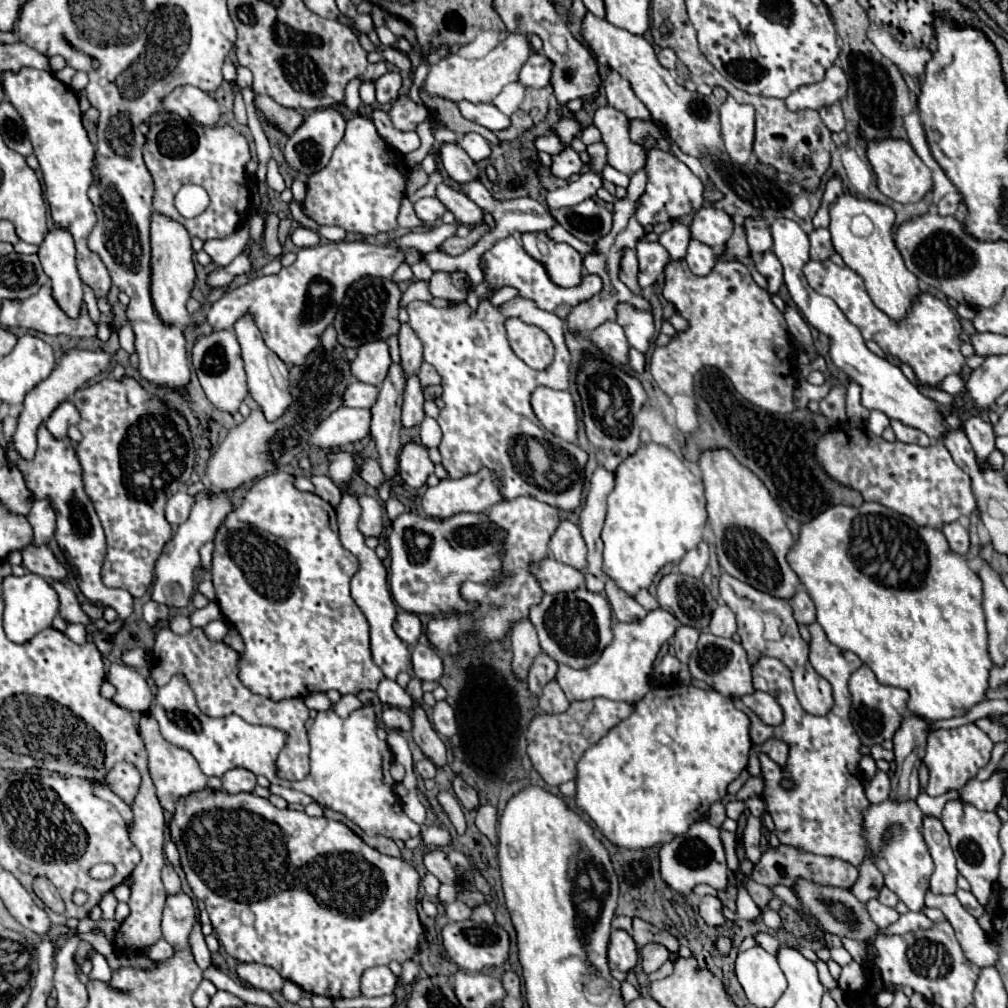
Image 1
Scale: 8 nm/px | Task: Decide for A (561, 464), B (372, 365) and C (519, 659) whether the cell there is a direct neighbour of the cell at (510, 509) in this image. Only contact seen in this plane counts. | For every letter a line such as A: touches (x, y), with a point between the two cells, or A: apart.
A: touches (534, 497)
B: apart
C: touches (516, 621)

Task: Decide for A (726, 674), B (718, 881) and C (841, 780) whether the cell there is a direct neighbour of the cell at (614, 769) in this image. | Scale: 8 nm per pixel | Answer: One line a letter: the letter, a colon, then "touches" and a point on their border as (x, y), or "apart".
A: touches (721, 693)
B: touches (684, 832)
C: touches (749, 725)

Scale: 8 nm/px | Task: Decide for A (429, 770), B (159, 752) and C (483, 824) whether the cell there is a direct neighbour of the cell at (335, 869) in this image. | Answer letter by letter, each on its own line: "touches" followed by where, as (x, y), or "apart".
A: apart
B: touches (186, 795)
C: apart

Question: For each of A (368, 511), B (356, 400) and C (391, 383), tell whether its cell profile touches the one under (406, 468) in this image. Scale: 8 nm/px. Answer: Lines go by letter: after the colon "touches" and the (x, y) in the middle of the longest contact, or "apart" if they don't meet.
A: apart
B: apart
C: touches (397, 456)

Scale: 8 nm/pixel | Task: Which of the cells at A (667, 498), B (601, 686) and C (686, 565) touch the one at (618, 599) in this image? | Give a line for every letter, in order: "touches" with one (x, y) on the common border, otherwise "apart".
A: touches (618, 585)
B: touches (631, 620)
C: apart

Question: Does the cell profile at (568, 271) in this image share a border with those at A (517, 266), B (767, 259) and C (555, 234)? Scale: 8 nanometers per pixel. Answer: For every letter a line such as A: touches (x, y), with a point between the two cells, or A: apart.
A: touches (545, 269)
B: apart
C: touches (564, 243)

